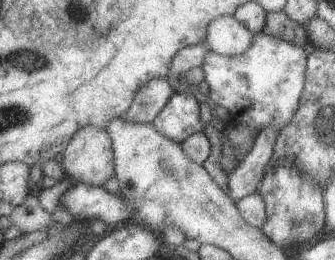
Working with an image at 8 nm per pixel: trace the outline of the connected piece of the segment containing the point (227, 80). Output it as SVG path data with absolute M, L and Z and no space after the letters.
M262 32L253 35L253 45L241 55L227 57L211 51L207 43L204 46L207 55L201 69L205 91L215 104L227 109L230 121L258 132L267 125L273 125L279 132L291 123L306 83L310 47L299 47Z

